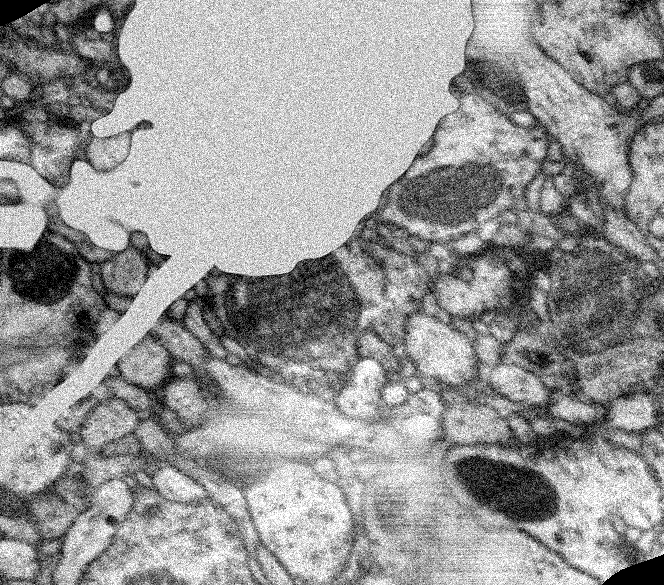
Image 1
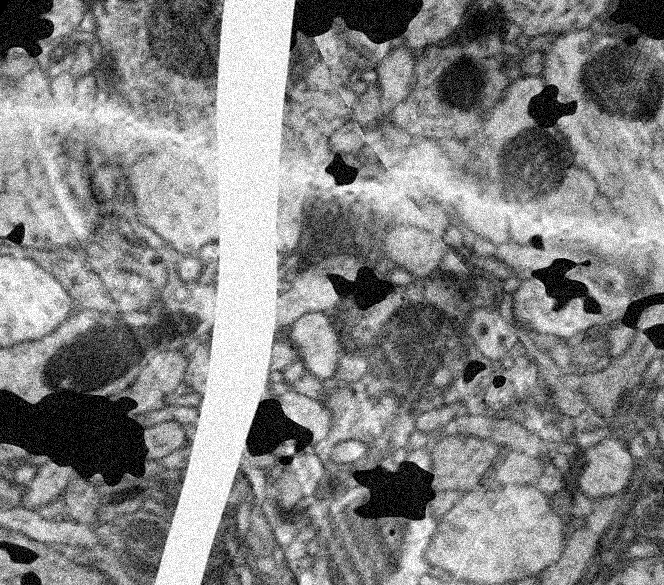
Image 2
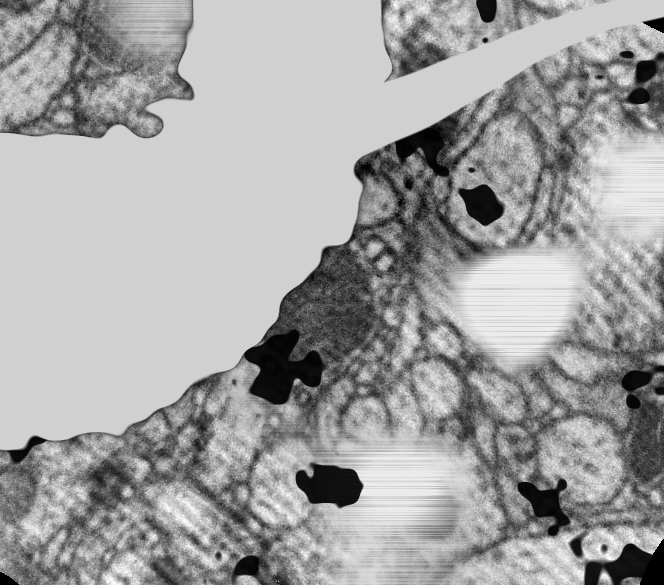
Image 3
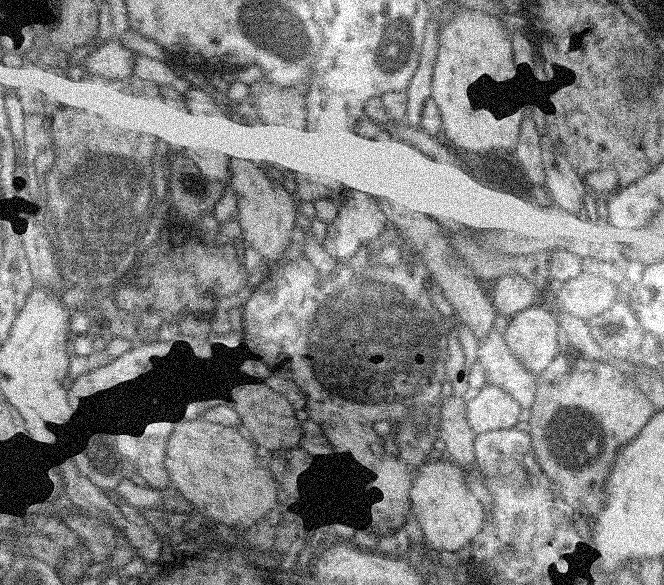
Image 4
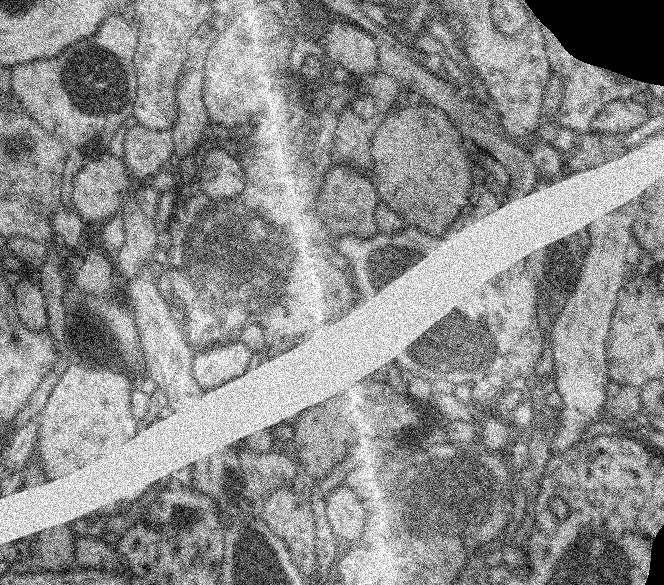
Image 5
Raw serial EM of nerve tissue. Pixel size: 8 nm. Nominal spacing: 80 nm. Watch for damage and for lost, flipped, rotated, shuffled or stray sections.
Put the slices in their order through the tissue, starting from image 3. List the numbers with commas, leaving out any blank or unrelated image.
3, 4, 1, 5, 2

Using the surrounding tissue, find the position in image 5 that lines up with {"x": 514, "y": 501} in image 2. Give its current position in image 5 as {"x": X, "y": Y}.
{"x": 384, "y": 146}

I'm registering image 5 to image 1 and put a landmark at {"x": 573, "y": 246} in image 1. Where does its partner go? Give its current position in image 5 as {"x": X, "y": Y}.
{"x": 482, "y": 450}

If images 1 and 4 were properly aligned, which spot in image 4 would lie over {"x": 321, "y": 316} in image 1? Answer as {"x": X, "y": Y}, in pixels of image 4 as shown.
{"x": 353, "y": 323}

